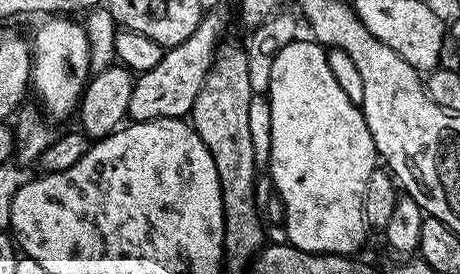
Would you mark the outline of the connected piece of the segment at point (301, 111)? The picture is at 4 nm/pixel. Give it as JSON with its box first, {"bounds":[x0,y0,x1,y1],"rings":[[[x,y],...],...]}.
{"bounds":[265,37,377,257],"rings":[[[304,37],[292,38],[290,43],[286,43],[273,57],[273,65],[269,73],[269,82],[265,98],[267,98],[267,111],[271,114],[271,183],[275,186],[275,191],[279,194],[279,199],[283,202],[282,222],[287,228],[287,243],[290,246],[308,251],[314,255],[341,255],[344,257],[354,256],[354,251],[359,251],[363,247],[363,242],[367,239],[369,228],[365,217],[365,185],[369,185],[369,177],[377,169],[377,152],[375,142],[369,133],[369,125],[365,121],[362,110],[353,100],[347,96],[345,88],[339,84],[339,79],[335,76],[335,71],[331,68],[331,63],[327,60],[328,52],[320,44]]]}

